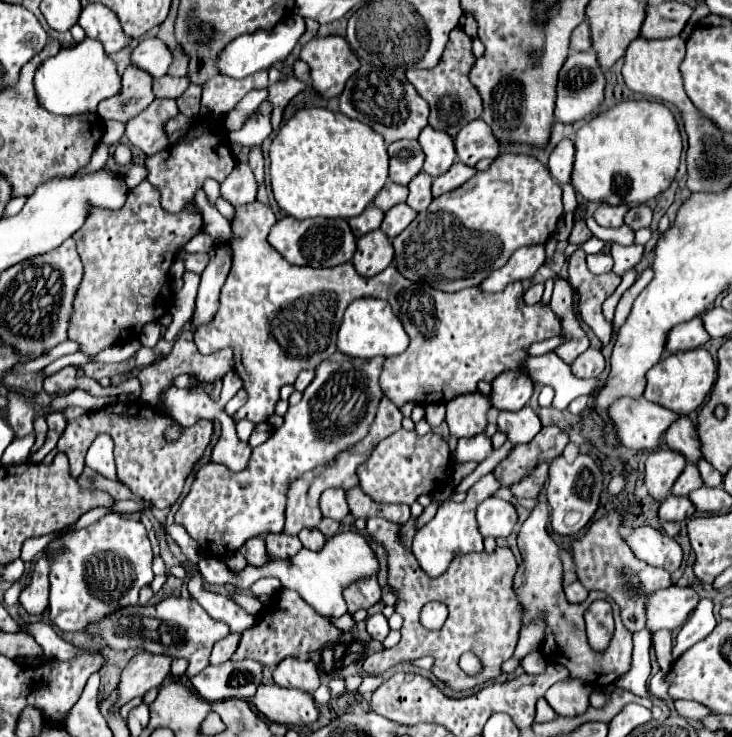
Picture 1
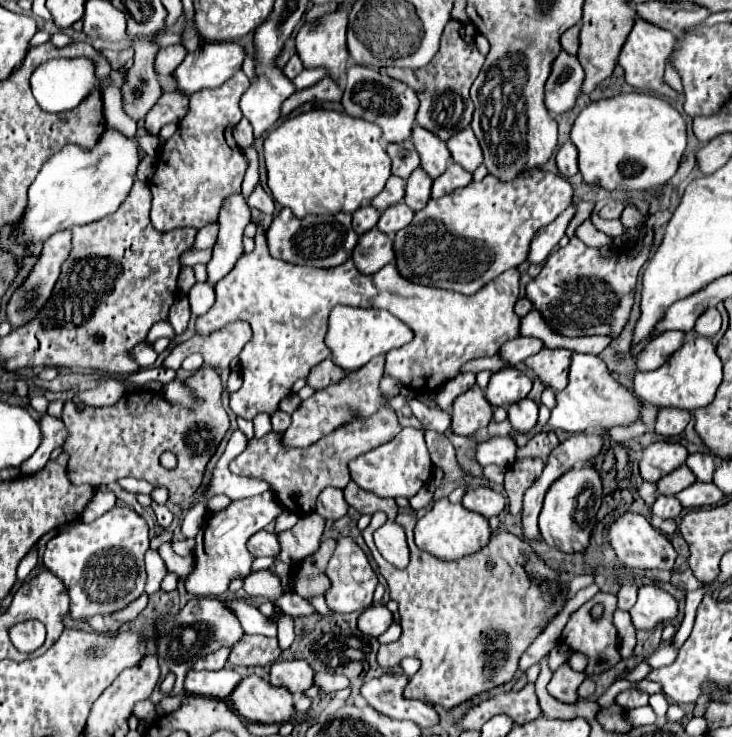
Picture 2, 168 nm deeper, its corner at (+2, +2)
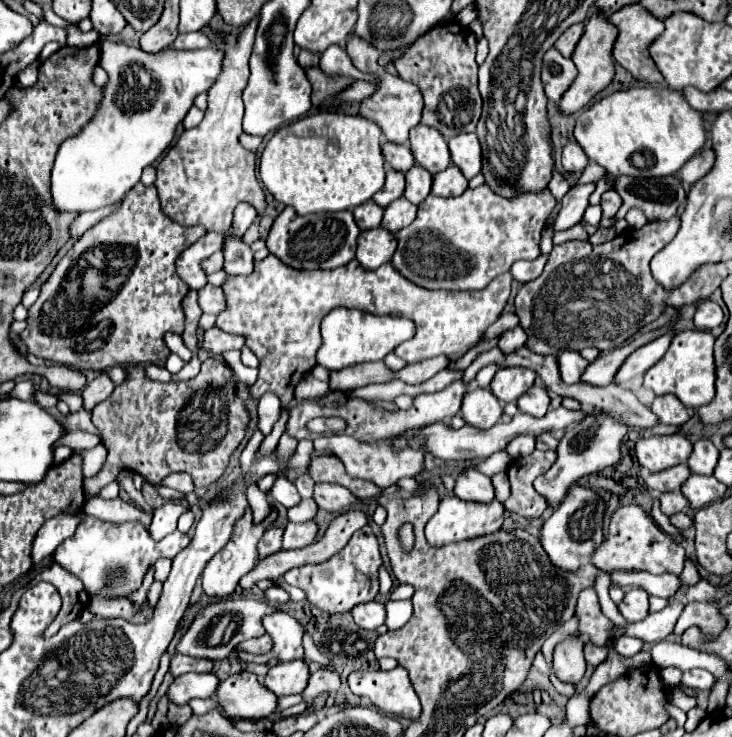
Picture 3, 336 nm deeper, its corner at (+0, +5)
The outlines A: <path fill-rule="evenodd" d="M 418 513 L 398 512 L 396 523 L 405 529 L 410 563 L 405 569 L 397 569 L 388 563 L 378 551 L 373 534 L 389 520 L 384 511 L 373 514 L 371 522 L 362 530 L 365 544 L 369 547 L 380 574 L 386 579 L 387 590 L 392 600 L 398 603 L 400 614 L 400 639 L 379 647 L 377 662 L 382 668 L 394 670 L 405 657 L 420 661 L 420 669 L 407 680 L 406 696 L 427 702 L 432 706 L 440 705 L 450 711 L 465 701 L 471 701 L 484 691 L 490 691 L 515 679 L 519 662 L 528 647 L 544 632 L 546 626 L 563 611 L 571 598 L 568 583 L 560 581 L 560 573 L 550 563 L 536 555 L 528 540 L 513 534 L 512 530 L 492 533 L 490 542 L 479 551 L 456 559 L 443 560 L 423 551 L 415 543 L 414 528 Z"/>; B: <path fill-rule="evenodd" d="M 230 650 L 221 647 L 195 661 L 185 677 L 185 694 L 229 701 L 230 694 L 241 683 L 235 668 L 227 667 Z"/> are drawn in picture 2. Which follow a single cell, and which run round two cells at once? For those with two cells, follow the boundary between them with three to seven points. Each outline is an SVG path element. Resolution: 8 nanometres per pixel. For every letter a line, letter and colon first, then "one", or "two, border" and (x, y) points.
A: one
B: two, border (226, 667), (218, 670), (191, 670)

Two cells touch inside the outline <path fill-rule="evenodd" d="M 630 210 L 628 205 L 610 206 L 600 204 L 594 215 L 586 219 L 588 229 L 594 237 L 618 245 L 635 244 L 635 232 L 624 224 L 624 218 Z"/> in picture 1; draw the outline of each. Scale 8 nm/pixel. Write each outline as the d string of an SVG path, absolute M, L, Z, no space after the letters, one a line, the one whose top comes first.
M600 204L592 218L595 219L596 224L605 228L617 228L624 224L624 218L630 210L628 205L610 206Z
M592 217L586 219L586 224L592 235L602 241L624 246L635 244L635 232L626 224L617 228L605 228L596 224Z

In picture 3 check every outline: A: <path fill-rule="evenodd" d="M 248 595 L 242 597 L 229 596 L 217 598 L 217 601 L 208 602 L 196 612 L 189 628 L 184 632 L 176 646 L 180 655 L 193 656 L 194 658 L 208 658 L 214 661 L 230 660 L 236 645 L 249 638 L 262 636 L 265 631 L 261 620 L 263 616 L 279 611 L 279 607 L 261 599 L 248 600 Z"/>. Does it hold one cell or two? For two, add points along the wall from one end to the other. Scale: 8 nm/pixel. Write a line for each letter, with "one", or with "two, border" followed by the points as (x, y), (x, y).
A: one

